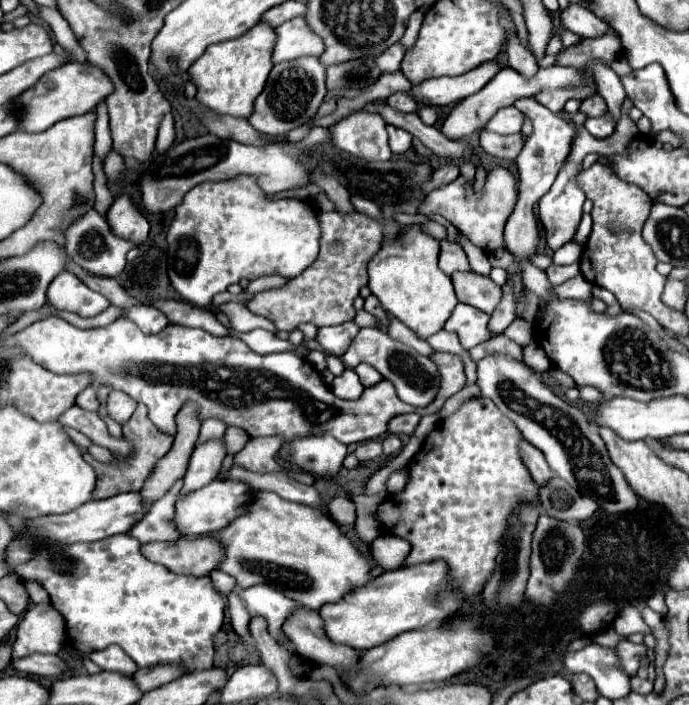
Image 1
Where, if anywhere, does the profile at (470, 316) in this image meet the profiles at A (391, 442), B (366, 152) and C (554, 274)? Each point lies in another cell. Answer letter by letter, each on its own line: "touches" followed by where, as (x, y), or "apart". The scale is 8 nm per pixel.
A: apart
B: apart
C: apart

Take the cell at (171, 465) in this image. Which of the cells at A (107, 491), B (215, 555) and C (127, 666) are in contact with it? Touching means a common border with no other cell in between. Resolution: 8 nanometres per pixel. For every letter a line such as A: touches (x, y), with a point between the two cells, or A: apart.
A: touches (157, 462)
B: apart
C: apart

